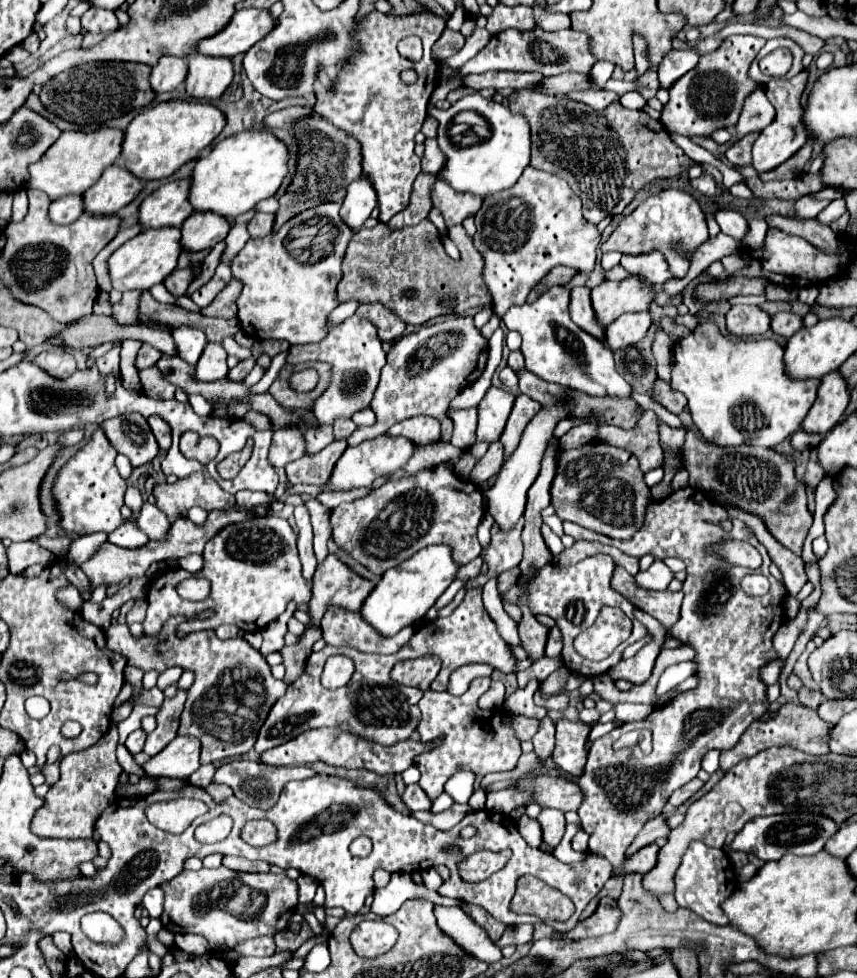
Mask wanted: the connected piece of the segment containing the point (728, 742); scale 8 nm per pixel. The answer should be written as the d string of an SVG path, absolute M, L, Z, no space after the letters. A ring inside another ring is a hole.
M685 487L663 501L653 501L647 509L643 529L631 541L617 541L597 535L581 525L563 521L565 533L573 539L597 539L633 557L643 557L647 553L653 553L657 559L679 557L687 565L681 619L677 625L669 627L667 633L673 639L679 639L683 645L695 649L697 655L693 661L697 663L695 677L699 677L699 687L677 695L673 703L657 705L647 719L617 725L611 733L593 741L585 773L579 777L579 787L585 791L585 801L577 813L585 833L589 833L589 851L605 857L613 867L623 863L625 851L633 843L635 835L649 819L661 813L669 795L689 779L697 777L703 755L711 749L731 749L745 729L769 711L765 693L767 685L761 681L759 669L777 659L771 639L785 619L785 587L781 581L771 577L771 559L767 549L757 541L755 533L739 519L731 519L733 529L731 533L725 533L717 527L717 521L721 519L729 519L723 505L713 501L701 489ZM725 535L737 535L737 541L755 545L755 549L763 555L763 565L755 573L769 577L771 589L767 595L749 597L741 589L741 579L753 573L751 569L731 565L721 561L719 555L707 553L707 545L729 541ZM645 727L653 731L653 751L649 755L633 749L615 751L611 747L621 733Z

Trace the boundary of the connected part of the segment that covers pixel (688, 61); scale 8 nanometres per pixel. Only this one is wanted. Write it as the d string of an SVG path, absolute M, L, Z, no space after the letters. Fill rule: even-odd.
M671 49L659 63L659 87L669 89L679 77L691 71L699 61L695 49Z

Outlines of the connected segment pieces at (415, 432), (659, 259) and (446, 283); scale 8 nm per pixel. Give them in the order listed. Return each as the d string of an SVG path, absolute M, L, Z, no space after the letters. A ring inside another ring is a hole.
M411 417L389 427L385 435L401 435L405 439L413 439L417 445L429 445L439 439L439 421L433 417Z
M649 251L645 255L625 255L621 259L621 265L629 273L645 275L655 285L655 289L659 289L663 283L673 279L673 275L665 263L665 255L661 255L661 251Z
M427 219L415 227L401 227L397 231L389 231L383 223L357 231L343 259L343 279L337 287L339 299L357 299L361 303L379 301L407 325L423 325L439 315L459 315L473 307L491 305L493 299L483 281L485 261L481 253L473 247L471 237L467 237L461 225L457 225L455 235L455 245L461 253L459 261L453 261L445 253L437 229Z

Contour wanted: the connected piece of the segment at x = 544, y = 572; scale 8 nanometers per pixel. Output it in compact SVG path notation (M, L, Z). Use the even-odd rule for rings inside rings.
M599 553L599 555L593 555L593 557L585 559L585 561L579 561L579 563L571 565L571 567L561 567L561 565L557 565L557 563L549 563L549 565L545 565L545 567L537 569L527 583L523 583L523 581L515 583L511 589L501 595L501 599L502 601L519 605L519 601L523 599L523 593L525 593L527 607L529 607L531 613L535 613L535 615L545 613L545 615L549 615L549 617L553 617L553 619L557 621L557 627L561 629L561 633L563 633L563 643L565 643L565 645L563 645L563 663L569 667L569 671L581 673L581 675L585 675L585 677L595 677L595 675L607 673L615 663L619 663L619 661L621 661L621 651L623 651L627 645L631 645L631 643L635 643L635 641L639 641L639 639L645 637L645 625L635 619L633 609L623 609L623 613L627 613L627 617L633 621L633 633L631 633L631 637L629 637L625 643L621 643L607 659L603 659L603 661L599 661L599 663L597 663L597 661L587 661L587 659L583 659L583 657L573 649L573 639L575 639L575 635L579 635L585 627L591 627L591 625L595 623L595 619L597 619L597 615L599 615L599 609L601 609L603 605L623 607L623 601L625 601L623 595L619 595L619 593L617 593L615 589L611 589L611 585L609 585L613 571L615 571L615 561L613 561L609 555L601 555L601 553Z

